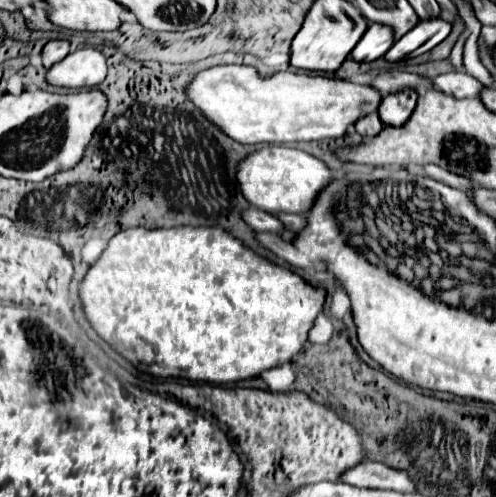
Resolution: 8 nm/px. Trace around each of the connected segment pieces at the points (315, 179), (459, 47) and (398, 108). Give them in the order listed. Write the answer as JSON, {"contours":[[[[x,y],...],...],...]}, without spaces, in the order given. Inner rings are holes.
{"contours":[[[[263,146],[237,166],[237,182],[243,196],[257,208],[271,214],[307,214],[323,188],[333,182],[333,170],[319,158],[285,146]]],[[[461,32],[459,40],[455,42],[455,46],[453,46],[453,52],[451,52],[451,56],[449,56],[451,64],[453,64],[457,70],[461,70],[461,68],[463,68],[463,46],[465,46],[465,34]]],[[[401,90],[395,94],[387,94],[379,106],[379,118],[385,126],[401,126],[409,120],[417,102],[415,90]]]]}

